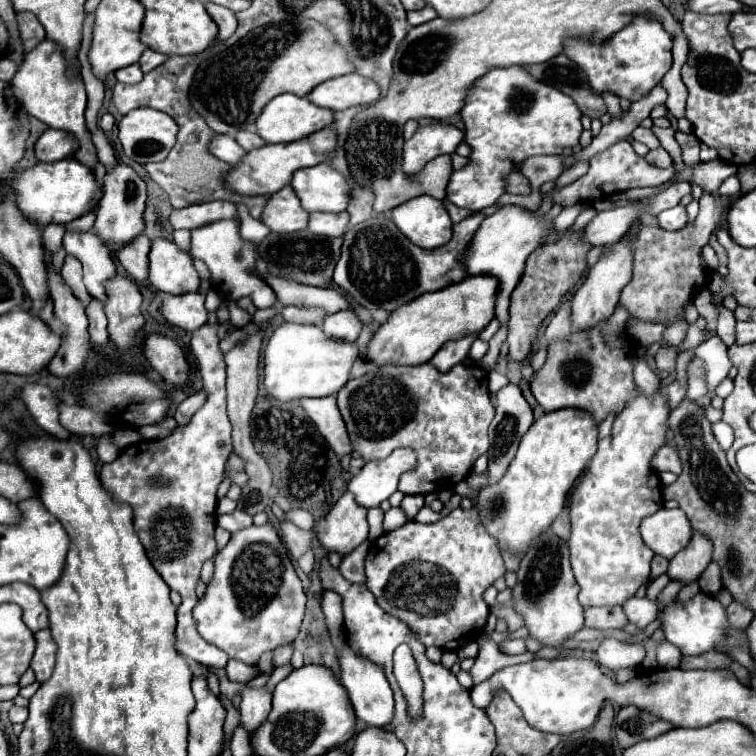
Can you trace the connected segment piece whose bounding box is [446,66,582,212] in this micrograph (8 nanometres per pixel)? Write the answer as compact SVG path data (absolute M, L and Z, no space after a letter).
M520 66L498 68L482 76L470 90L462 118L472 146L472 164L456 170L450 178L446 200L468 210L492 206L504 194L504 176L536 154L562 154L564 146L574 148L582 134L580 110L574 100L552 86L546 86Z

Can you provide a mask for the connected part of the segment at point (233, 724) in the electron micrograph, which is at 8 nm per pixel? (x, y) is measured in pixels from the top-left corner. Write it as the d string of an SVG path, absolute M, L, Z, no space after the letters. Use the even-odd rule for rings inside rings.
M220 696L222 700L222 706L226 708L226 720L224 720L224 740L232 740L232 734L234 730L238 728L240 724L240 718L238 718L238 710L234 708L232 700L228 696Z

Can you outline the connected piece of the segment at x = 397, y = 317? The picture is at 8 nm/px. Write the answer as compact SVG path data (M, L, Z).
M490 274L466 276L462 282L450 284L444 290L426 292L422 294L422 298L406 302L406 306L400 306L400 310L394 310L390 314L388 322L380 326L380 330L368 344L368 360L376 366L424 364L446 342L480 334L496 316L494 312L496 296L498 296L498 278Z

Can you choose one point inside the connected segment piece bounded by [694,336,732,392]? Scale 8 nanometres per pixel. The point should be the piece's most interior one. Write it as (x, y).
(714, 353)

